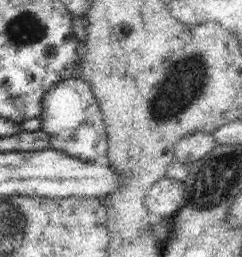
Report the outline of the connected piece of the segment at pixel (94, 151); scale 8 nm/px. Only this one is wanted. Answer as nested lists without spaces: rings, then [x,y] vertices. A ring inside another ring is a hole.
[[[71,76],[57,82],[43,96],[43,109],[38,115],[40,130],[48,135],[50,147],[83,161],[95,161],[102,156],[107,156],[109,150],[107,130],[99,109],[99,102],[91,89],[93,86],[82,77]]]

